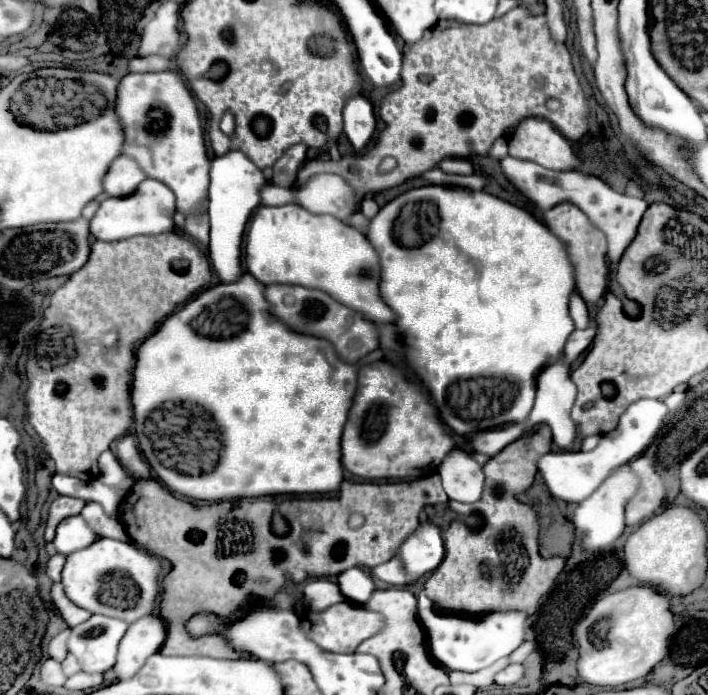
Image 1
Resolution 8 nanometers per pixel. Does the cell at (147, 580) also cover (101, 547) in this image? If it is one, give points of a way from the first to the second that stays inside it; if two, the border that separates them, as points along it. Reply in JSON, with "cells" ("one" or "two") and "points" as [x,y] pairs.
{"cells":"one","points":[[124,565]]}

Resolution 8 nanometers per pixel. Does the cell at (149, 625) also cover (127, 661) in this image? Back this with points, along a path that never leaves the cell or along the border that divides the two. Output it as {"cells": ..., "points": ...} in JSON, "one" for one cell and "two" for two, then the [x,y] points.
{"cells":"one","points":[[145,642],[127,658]]}

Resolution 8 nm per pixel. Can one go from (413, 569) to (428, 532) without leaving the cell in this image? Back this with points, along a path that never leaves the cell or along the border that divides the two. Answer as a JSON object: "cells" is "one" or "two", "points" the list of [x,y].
{"cells":"one","points":[[437,557]]}

